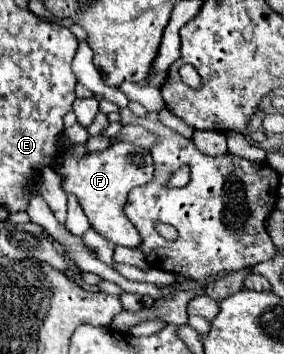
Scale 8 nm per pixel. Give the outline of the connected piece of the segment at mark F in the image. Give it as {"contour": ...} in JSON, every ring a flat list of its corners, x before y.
{"contour":[[112,142,106,150,88,154,84,158,74,158,70,154,62,154,60,162,56,166,56,174,60,176,60,186,64,192,74,194,78,198,80,208,84,210,90,226,104,236,108,242,116,246,128,246,136,248,140,244,140,234,136,228,128,222,128,218,122,212,122,206,126,202,128,192,134,186,148,184,154,176,152,158,148,150,142,150,138,146,132,146,128,142]]}

